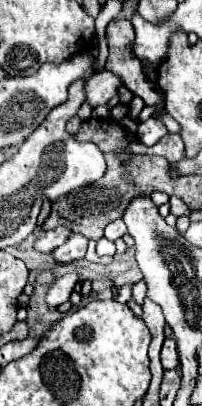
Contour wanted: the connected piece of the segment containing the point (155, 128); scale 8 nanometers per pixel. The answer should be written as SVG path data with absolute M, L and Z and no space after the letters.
M148 118L148 120L140 122L140 140L146 146L154 146L166 134L168 134L168 130L160 118Z

